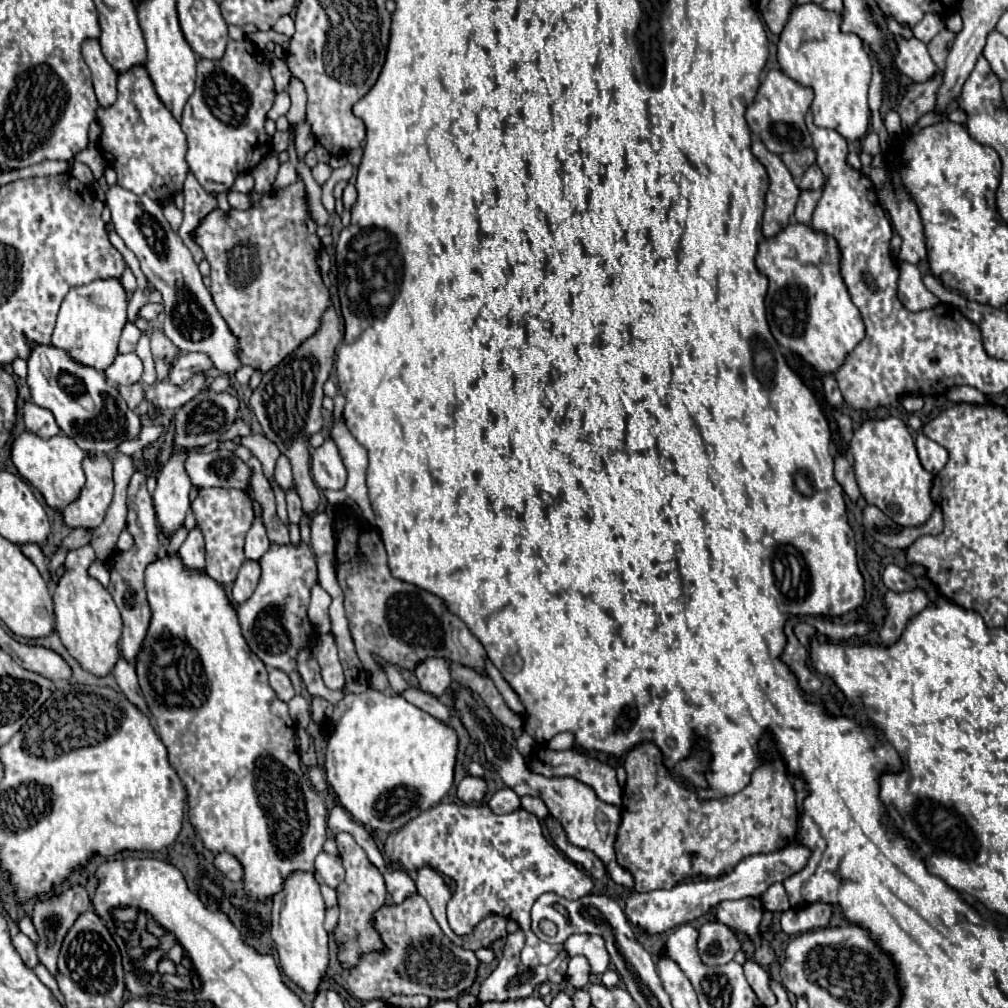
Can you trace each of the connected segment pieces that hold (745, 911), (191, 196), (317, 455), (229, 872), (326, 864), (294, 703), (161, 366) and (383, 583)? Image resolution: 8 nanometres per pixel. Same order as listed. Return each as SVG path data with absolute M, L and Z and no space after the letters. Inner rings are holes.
M748 897L740 901L722 901L716 907L716 917L720 923L728 925L746 939L756 939L760 935L762 903L758 897Z
M188 173L186 181L184 181L184 221L180 225L180 239L184 241L184 245L192 251L194 261L200 263L204 259L202 247L196 243L196 229L202 223L202 219L212 213L216 209L216 197L214 195L206 195L206 191L202 191L200 183L194 179L194 175Z
M326 439L322 447L312 453L312 479L320 489L340 491L346 485L346 469L342 465L338 447L332 439Z
M220 853L214 857L214 867L222 871L230 881L240 881L242 879L242 865L230 855L230 853Z
M326 851L318 853L318 857L316 857L316 873L322 877L322 881L328 887L336 889L342 883L342 879L344 879L344 867L342 867L340 857L338 855L330 855Z
M295 695L288 701L288 707L290 707L290 717L294 719L294 723L306 729L310 723L310 702L302 695Z
M154 331L150 335L150 347L152 347L152 355L154 355L154 361L156 361L156 373L158 373L158 381L166 379L168 373L170 373L170 365L168 361L178 355L180 351L170 343L170 339L166 339L164 333L160 331Z
M338 509L334 515L338 533L336 577L344 591L346 619L358 657L364 661L368 655L376 655L402 669L416 669L424 659L440 657L486 675L486 651L470 629L456 615L448 613L436 595L394 579L382 539L376 533L378 529L348 515L352 513L344 509ZM452 633L456 639L452 639Z

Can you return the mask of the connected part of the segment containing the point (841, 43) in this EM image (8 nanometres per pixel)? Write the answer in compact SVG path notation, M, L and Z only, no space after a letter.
M806 3L792 11L778 41L778 63L796 83L814 91L814 125L838 131L846 141L858 141L870 125L868 87L872 61L858 35L840 31L838 13L824 11L820 5Z

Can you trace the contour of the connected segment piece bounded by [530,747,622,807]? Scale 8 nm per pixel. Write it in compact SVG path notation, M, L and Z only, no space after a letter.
M544 747L544 749L538 749L530 757L530 765L532 765L532 769L536 773L540 773L544 777L574 777L574 779L590 785L596 791L600 801L604 801L608 805L616 805L616 807L622 805L622 787L620 787L620 783L616 779L616 771L610 765L600 763L594 757L588 757L582 751L576 751L576 749L570 749L570 751L550 751L548 747Z

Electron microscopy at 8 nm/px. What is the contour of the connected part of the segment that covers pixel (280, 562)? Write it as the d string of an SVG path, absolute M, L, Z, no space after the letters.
M270 545L268 553L260 559L262 577L254 595L238 607L238 621L242 635L266 667L292 673L296 669L296 651L312 637L314 627L308 621L306 609L310 601L310 589L318 581L316 561L308 545Z

